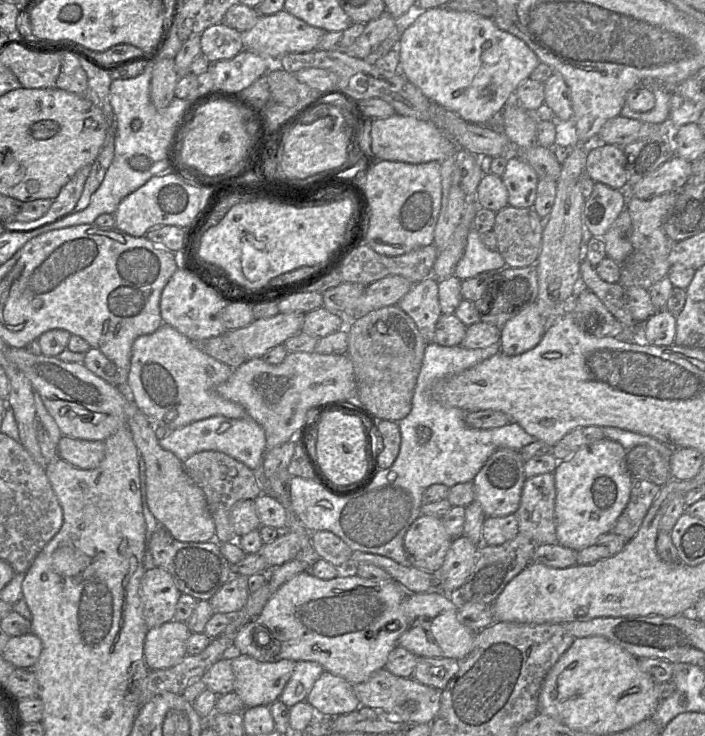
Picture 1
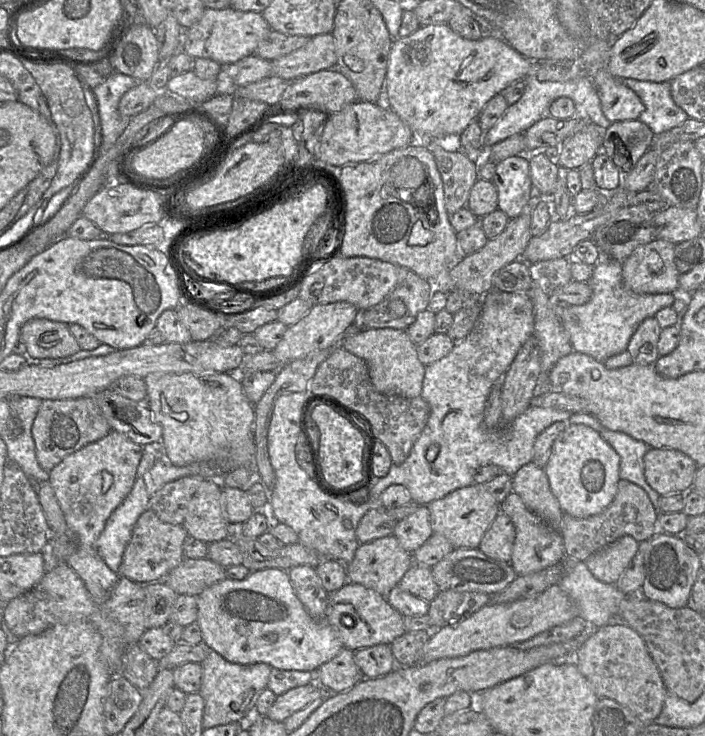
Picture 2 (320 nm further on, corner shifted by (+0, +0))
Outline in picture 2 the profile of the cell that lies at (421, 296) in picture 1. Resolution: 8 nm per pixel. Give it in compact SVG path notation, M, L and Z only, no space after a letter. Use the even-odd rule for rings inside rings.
M399 267L399 284L377 305L359 310L354 325L359 329L392 328L406 330L416 319L418 313L428 309L434 285L413 271Z

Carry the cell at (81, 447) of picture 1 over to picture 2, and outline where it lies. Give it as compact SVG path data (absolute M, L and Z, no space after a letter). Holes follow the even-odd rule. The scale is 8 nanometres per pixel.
M91 397L43 400L32 425L32 437L40 466L50 472L66 456L105 437L111 430L101 409Z

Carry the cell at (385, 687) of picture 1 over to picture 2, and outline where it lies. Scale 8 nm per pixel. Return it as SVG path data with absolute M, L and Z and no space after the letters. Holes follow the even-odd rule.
M343 648L333 659L316 671L316 683L328 693L346 691L364 676L355 662L355 651Z

